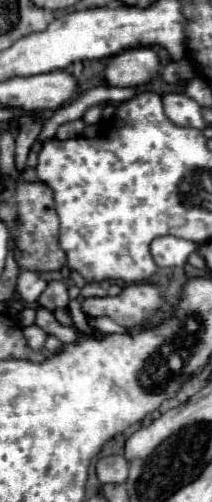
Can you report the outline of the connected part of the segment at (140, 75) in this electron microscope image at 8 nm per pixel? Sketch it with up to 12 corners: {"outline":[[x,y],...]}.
{"outline":[[129,48],[105,68],[109,86],[149,84],[161,66],[153,48]]}

